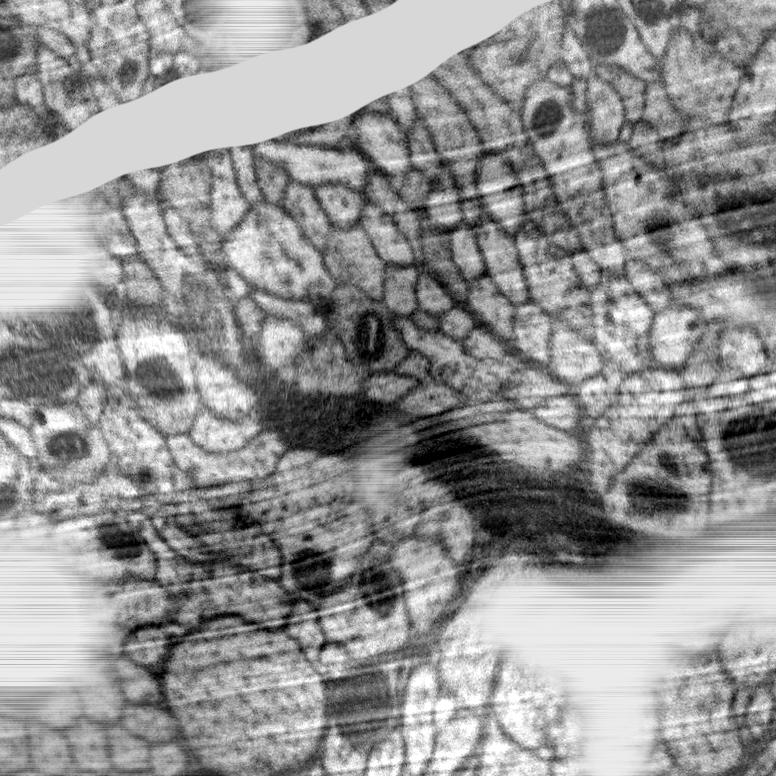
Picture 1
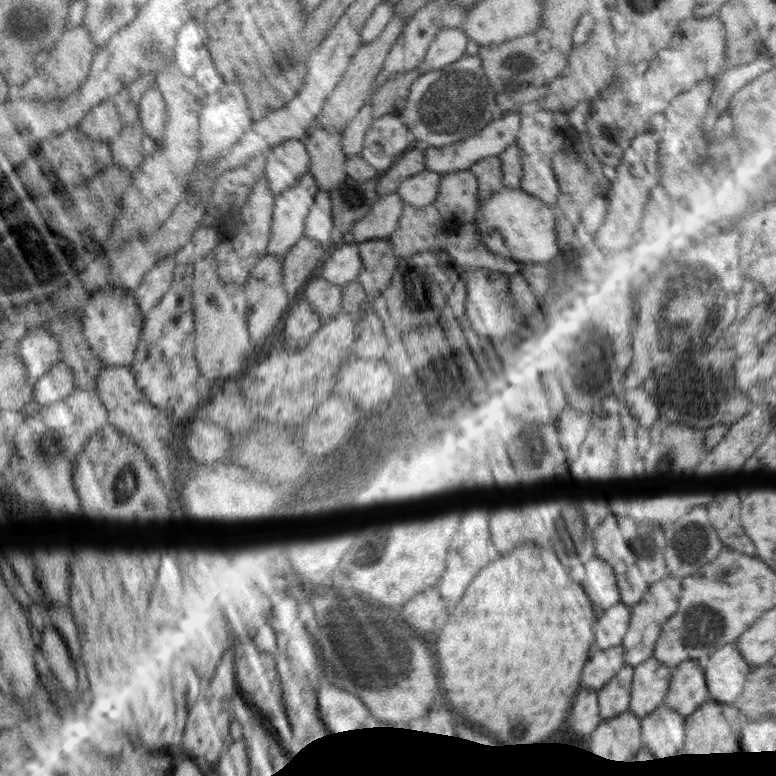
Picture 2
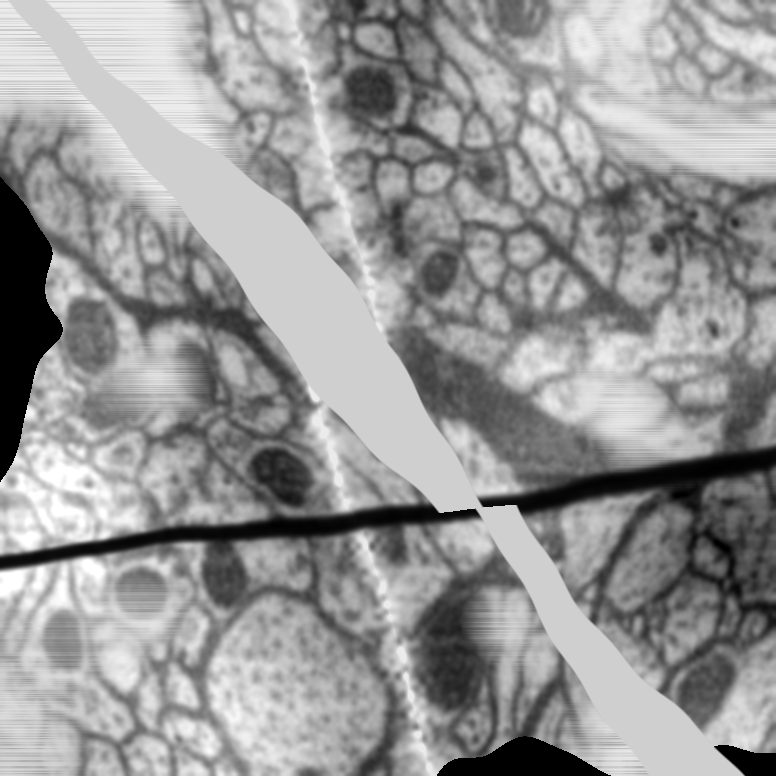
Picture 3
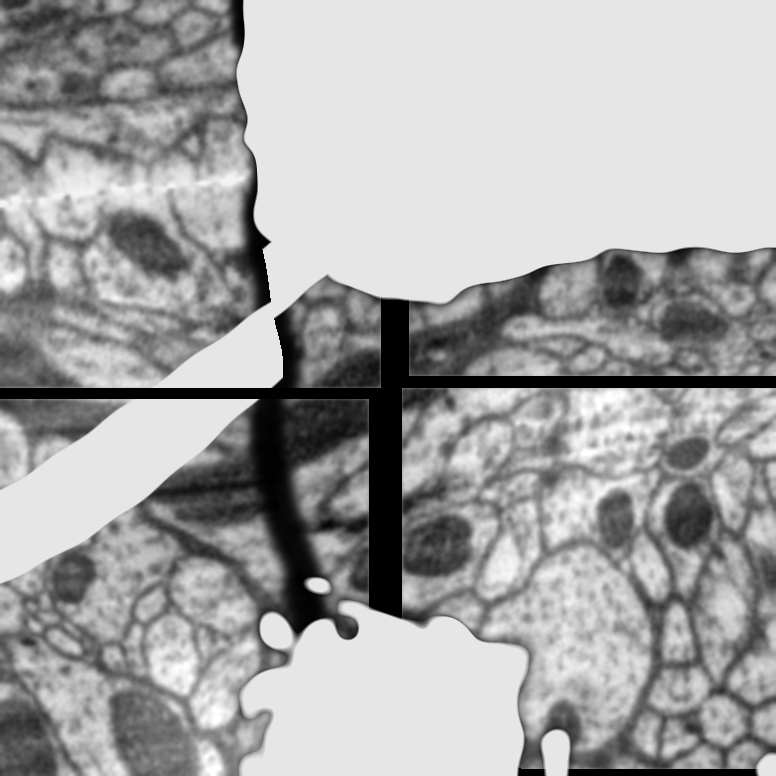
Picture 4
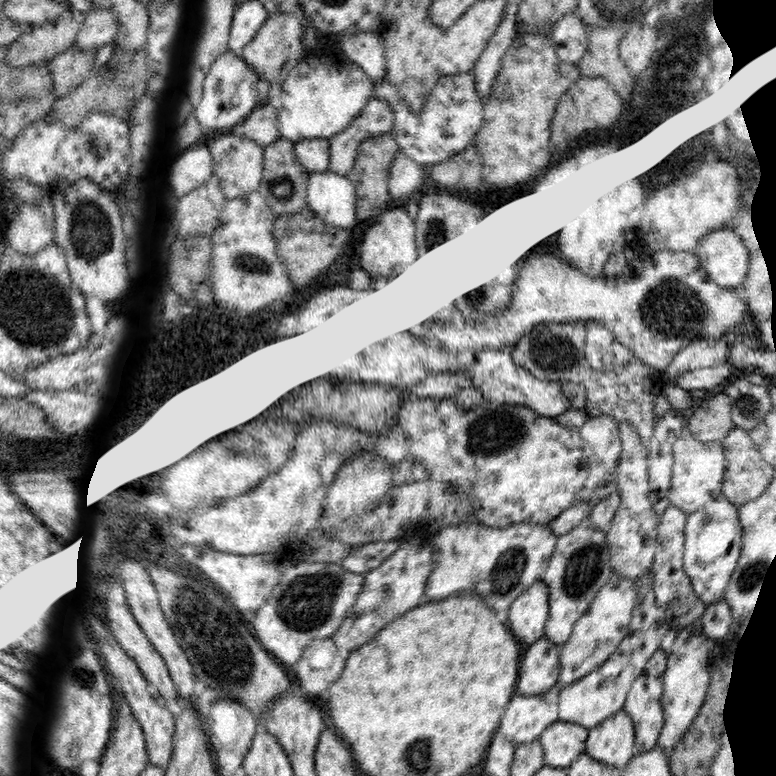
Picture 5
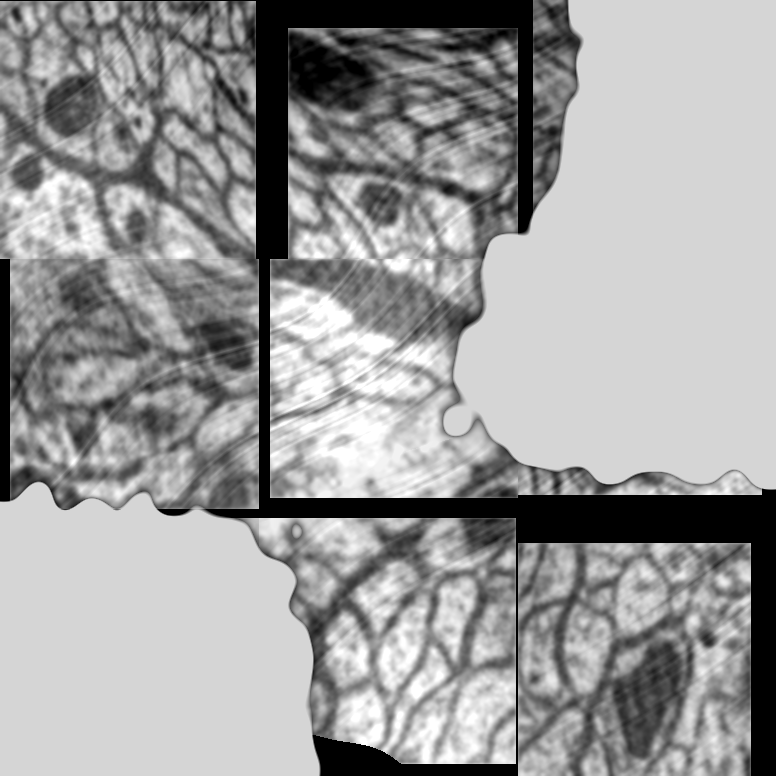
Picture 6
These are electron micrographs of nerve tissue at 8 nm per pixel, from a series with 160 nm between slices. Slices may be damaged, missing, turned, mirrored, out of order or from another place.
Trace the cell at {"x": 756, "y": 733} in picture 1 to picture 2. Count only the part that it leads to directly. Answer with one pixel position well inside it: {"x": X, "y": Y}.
{"x": 63, "y": 670}

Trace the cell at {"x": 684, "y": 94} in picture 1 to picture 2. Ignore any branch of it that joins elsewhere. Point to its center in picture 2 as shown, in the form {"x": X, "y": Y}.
{"x": 71, "y": 58}

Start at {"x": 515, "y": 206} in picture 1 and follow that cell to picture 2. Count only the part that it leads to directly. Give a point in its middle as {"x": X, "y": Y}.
{"x": 288, "y": 161}

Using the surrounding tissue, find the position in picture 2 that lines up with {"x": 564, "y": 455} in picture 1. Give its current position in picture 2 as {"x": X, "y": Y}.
{"x": 228, "y": 510}

